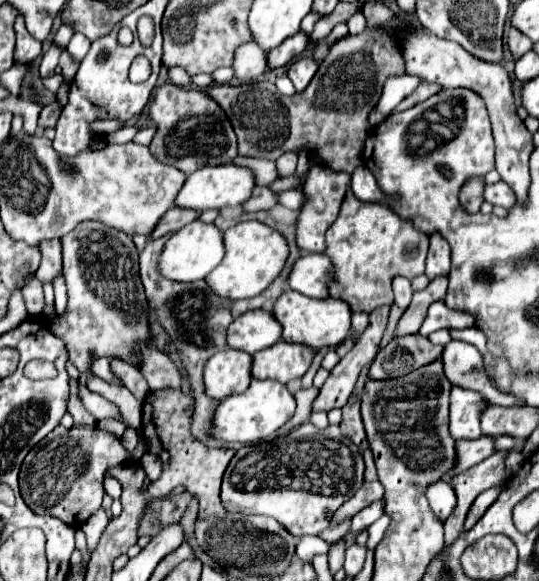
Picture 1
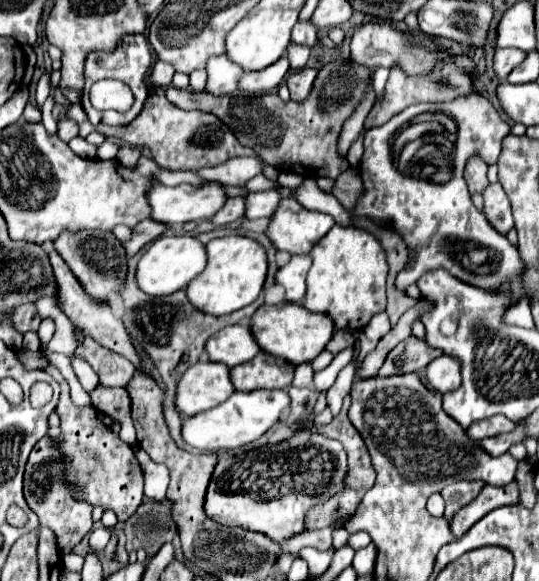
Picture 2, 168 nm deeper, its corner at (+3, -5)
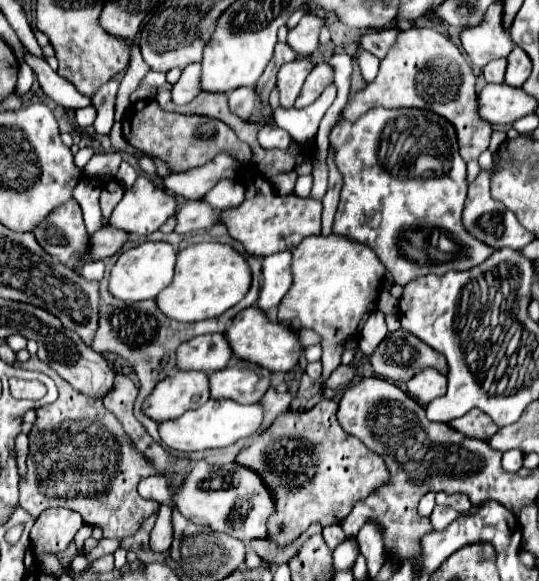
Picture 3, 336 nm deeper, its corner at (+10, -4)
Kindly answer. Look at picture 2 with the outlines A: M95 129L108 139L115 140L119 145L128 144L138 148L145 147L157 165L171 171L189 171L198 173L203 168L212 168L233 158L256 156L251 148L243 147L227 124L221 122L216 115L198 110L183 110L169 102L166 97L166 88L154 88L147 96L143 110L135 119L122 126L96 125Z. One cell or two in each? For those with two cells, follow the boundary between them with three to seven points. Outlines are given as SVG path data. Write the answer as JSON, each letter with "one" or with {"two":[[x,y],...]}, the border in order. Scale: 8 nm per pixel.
{"A":"one"}

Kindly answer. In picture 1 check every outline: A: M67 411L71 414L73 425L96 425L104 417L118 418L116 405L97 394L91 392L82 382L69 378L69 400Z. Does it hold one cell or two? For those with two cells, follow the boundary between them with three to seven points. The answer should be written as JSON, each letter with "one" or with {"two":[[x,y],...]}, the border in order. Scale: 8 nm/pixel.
{"A":{"two":[[79,383],[76,392],[77,398],[90,415],[97,420]]}}

